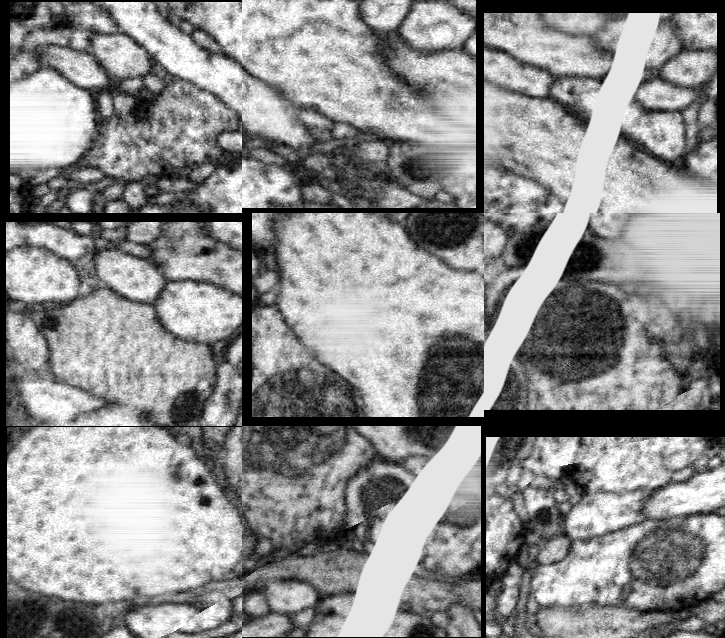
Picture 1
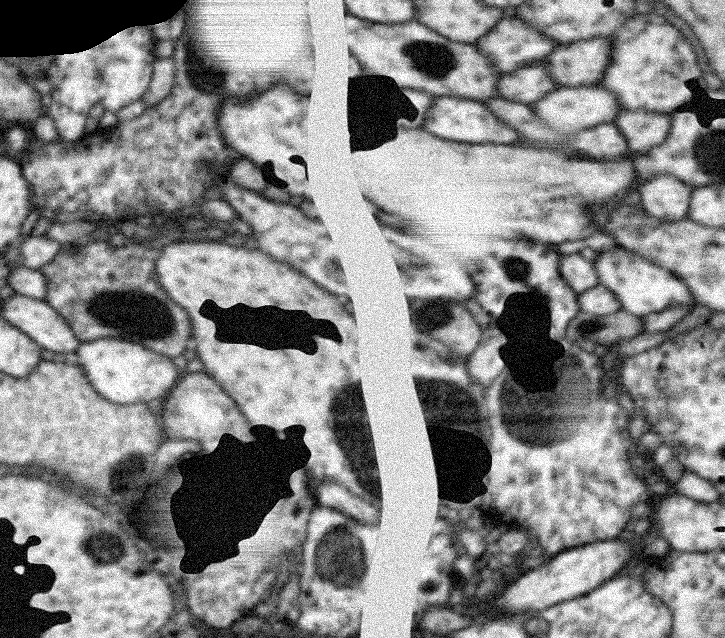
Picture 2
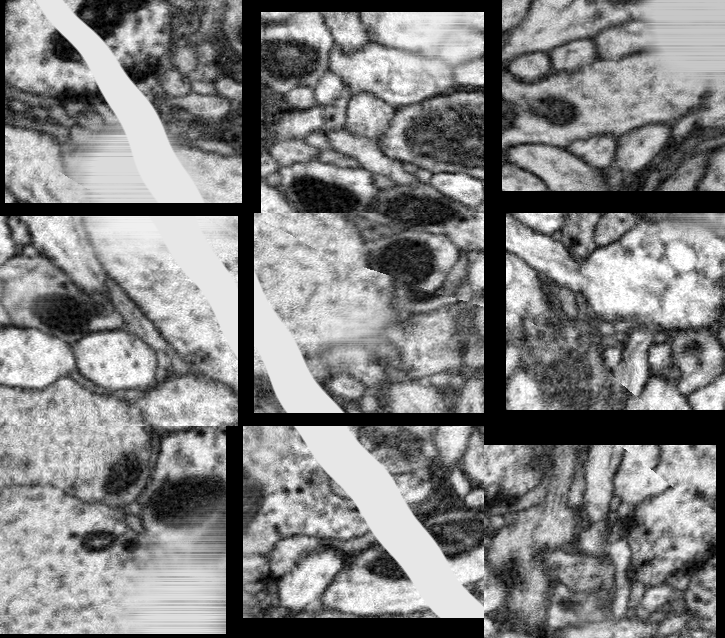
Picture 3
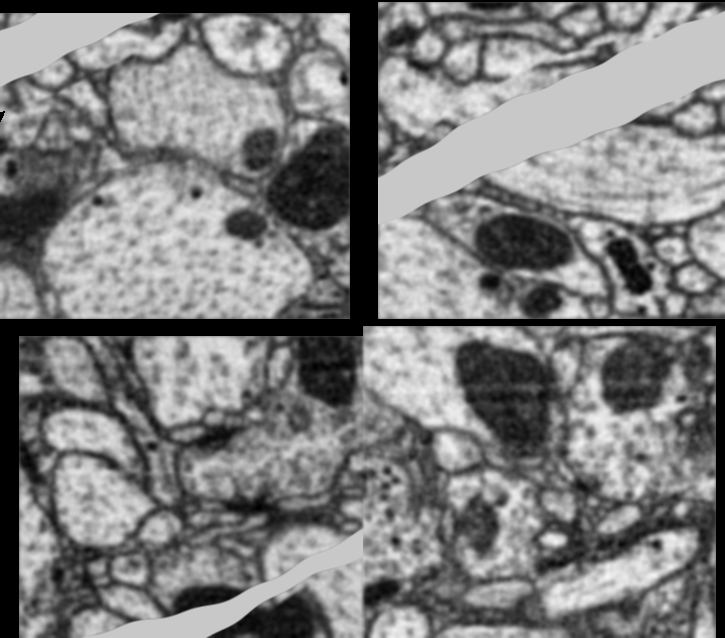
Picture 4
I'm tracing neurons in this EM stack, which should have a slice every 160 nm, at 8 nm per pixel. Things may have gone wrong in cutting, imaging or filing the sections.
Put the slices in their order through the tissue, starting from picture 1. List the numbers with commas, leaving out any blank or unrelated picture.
1, 2, 4, 3

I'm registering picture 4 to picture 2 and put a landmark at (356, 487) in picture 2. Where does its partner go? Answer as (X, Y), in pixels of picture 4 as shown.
(499, 457)

